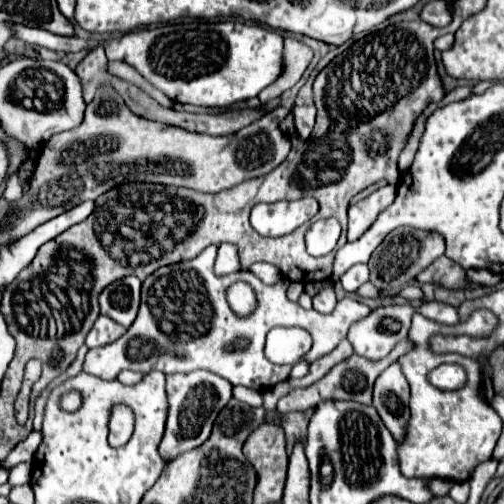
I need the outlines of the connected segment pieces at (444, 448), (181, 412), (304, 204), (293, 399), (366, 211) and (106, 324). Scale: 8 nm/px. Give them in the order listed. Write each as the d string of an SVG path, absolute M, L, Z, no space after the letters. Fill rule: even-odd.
M479 309L465 321L457 325L441 325L429 321L421 313L413 315L409 337L415 341L415 349L397 359L405 379L411 385L411 421L407 427L405 443L399 445L399 463L401 473L405 477L441 477L447 481L467 481L475 467L483 461L489 461L495 449L495 443L501 435L501 419L499 415L481 399L479 385L481 385L481 365L479 359L463 357L459 353L433 353L429 347L429 339L433 335L469 335L469 337L489 337L497 327L497 317L487 311ZM443 363L461 365L467 373L467 383L455 391L441 391L433 389L427 379L427 373Z
M195 371L195 373L187 373L187 375L183 375L183 373L167 375L169 415L167 415L165 435L159 445L159 455L165 461L171 461L181 453L199 447L209 437L219 411L229 403L231 389L233 387L229 381L223 381L219 375L213 375L207 371Z
M303 197L297 201L259 203L251 211L251 225L259 235L281 237L311 221L318 210L319 204L313 197Z
M313 385L307 389L293 389L277 403L277 411L305 411L305 409L313 409Z
M383 185L379 187L375 193L371 193L367 199L357 201L355 205L349 207L349 229L347 229L347 239L359 239L365 229L369 229L369 225L375 221L375 217L387 209L387 205L391 205L391 201L395 199L395 185Z
M101 315L101 317L95 321L93 329L89 331L89 335L87 335L87 343L85 343L85 345L87 345L89 349L109 345L109 343L117 341L125 331L127 331L127 329L125 329L123 325L119 325L119 323L115 323L113 319Z

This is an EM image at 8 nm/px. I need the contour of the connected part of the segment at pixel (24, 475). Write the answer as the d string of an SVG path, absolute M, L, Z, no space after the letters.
M19 463L11 469L9 481L11 481L13 487L15 485L25 485L25 483L29 483L29 479L31 479L31 463Z

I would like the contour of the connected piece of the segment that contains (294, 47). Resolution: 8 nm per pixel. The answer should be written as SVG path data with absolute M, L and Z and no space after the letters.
M287 37L285 39L285 49L283 49L283 73L279 75L277 81L273 81L269 87L265 87L261 93L259 93L259 100L262 104L266 104L291 89L303 75L303 71L307 69L307 65L311 63L311 57L313 57L313 51L293 39L293 37Z

